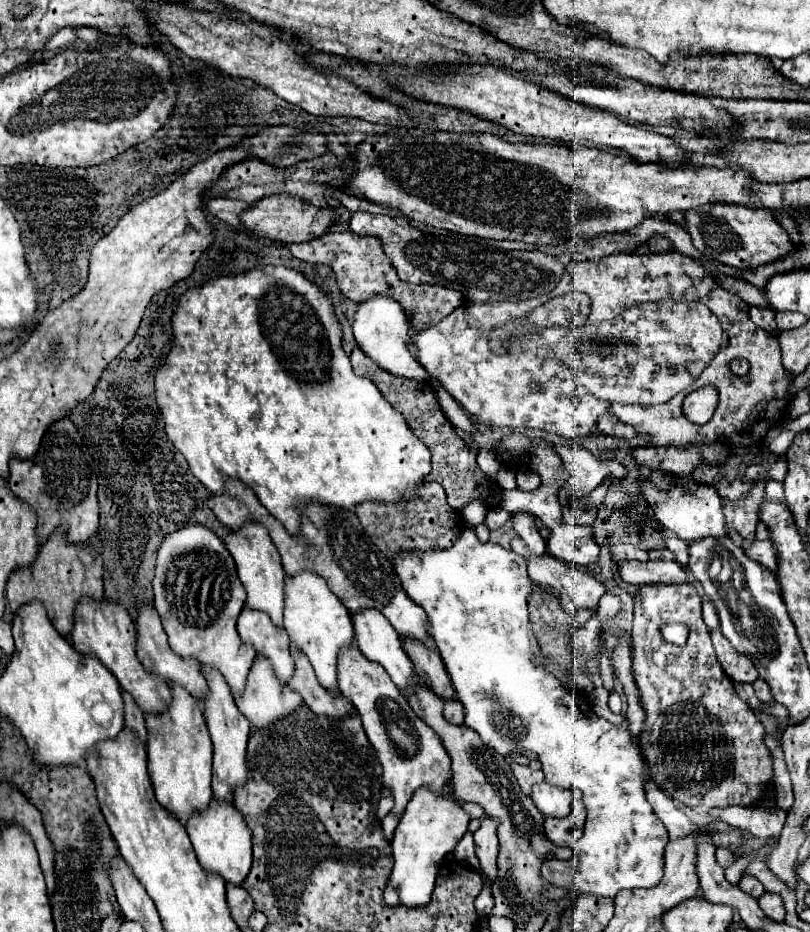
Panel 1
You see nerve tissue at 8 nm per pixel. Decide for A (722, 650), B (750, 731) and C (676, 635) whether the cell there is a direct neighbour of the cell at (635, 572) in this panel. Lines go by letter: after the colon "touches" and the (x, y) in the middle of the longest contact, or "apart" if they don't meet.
A: apart
B: touches (660, 583)
C: apart

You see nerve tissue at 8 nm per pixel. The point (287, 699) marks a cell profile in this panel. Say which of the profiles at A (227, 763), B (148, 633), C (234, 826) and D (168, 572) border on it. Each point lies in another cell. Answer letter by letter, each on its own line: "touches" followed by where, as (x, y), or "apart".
A: touches (242, 713)
B: apart
C: apart
D: touches (246, 676)

